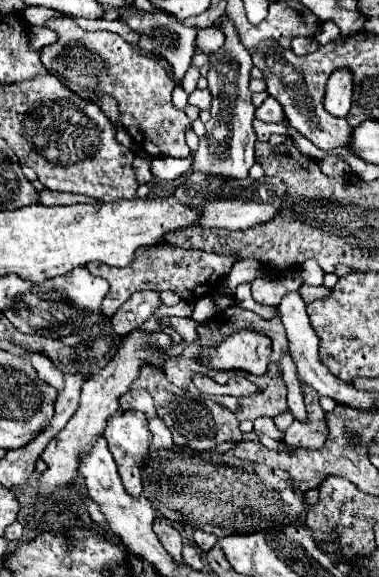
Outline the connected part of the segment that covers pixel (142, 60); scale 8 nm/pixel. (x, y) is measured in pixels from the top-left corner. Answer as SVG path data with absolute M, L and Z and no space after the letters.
M70 17L50 19L44 23L44 27L52 29L58 35L58 41L42 47L42 65L64 77L64 87L88 101L92 101L96 93L114 97L120 109L122 127L148 155L168 155L178 159L190 155L184 135L192 129L192 121L182 109L172 105L170 95L176 87L176 81L162 61L122 41L120 35L108 31L88 33Z

